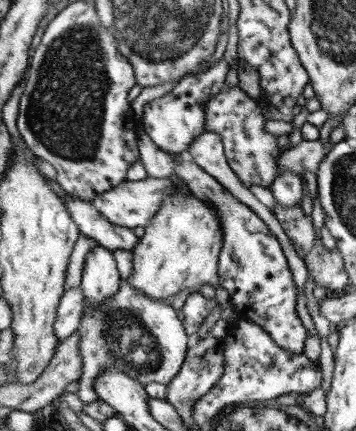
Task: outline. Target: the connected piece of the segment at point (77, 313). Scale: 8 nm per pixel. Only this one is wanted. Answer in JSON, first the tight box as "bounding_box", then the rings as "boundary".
{"bounding_box":[55,287,85,343],"boundary":[[[76,287],[68,289],[63,294],[59,306],[59,318],[55,324],[60,343],[80,327],[83,320],[83,310],[85,310],[85,297],[85,293],[76,290]]]}

